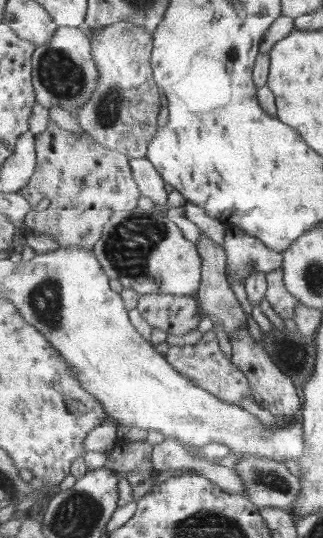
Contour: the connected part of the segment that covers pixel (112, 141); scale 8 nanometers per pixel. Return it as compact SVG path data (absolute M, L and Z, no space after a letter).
M127 21L119 25L111 25L89 32L93 42L93 53L95 63L99 68L99 88L95 90L95 96L85 104L83 110L77 112L75 118L81 128L93 136L99 144L109 149L126 154L131 159L148 156L148 149L151 141L157 133L157 118L161 112L161 92L159 92L158 82L154 78L154 66L152 62L152 52L154 51L154 34L145 27L128 23Z

